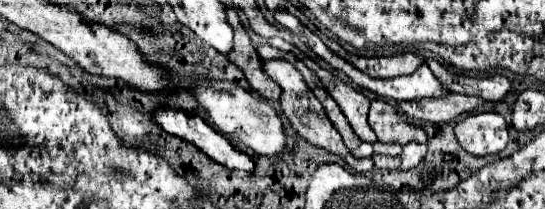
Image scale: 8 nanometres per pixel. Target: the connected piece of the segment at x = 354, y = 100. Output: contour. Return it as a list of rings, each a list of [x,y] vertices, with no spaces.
[[[298,57],[306,63],[308,69],[312,69],[320,81],[322,81],[322,87],[328,91],[328,95],[340,105],[344,117],[348,119],[350,127],[354,129],[354,133],[362,139],[362,141],[368,141],[368,143],[374,143],[376,141],[376,135],[374,131],[368,127],[368,121],[366,121],[366,115],[368,115],[368,107],[370,107],[370,99],[356,91],[354,87],[346,85],[340,77],[332,75],[330,71],[322,69],[318,63],[314,63],[312,59],[308,57]]]

